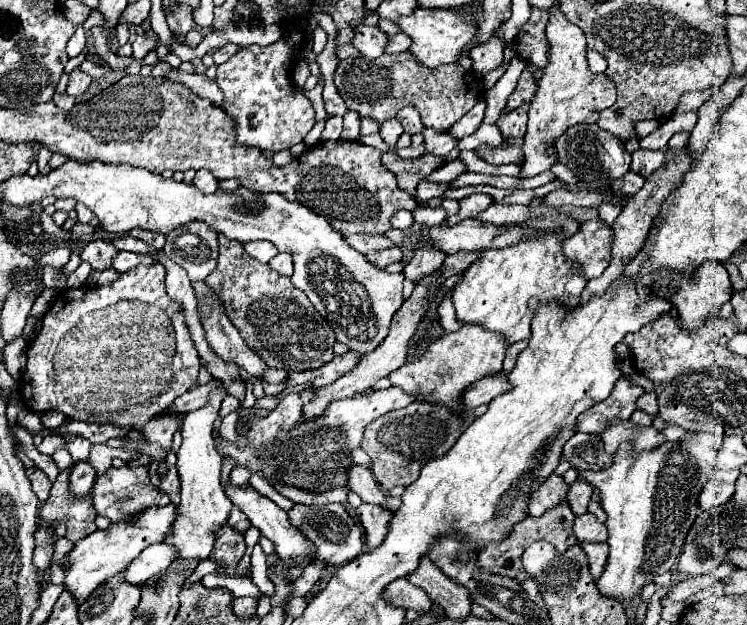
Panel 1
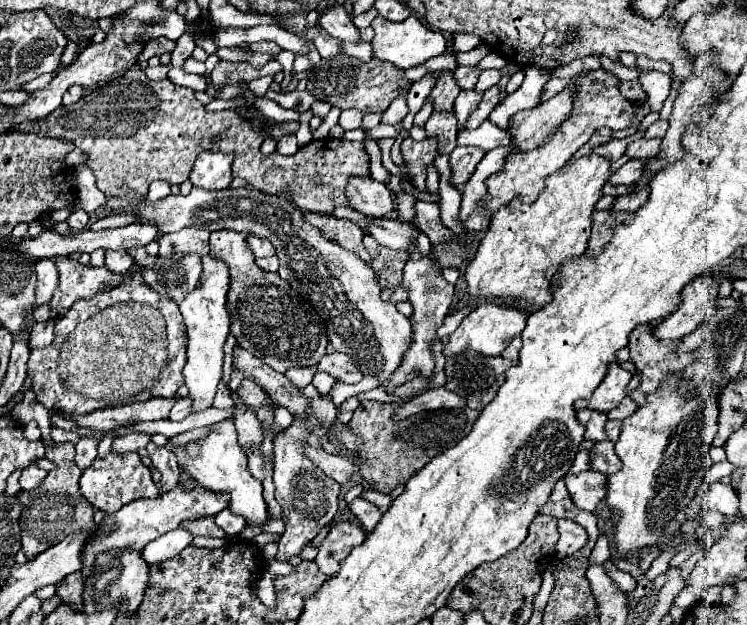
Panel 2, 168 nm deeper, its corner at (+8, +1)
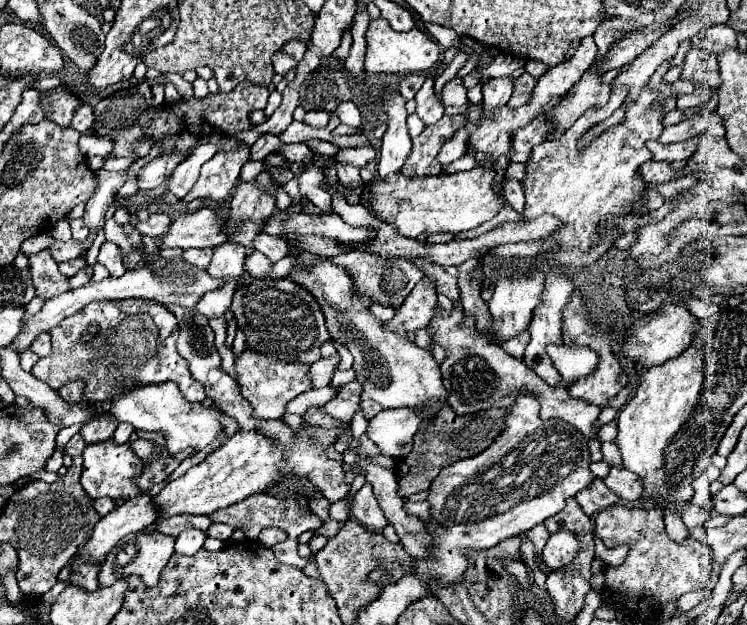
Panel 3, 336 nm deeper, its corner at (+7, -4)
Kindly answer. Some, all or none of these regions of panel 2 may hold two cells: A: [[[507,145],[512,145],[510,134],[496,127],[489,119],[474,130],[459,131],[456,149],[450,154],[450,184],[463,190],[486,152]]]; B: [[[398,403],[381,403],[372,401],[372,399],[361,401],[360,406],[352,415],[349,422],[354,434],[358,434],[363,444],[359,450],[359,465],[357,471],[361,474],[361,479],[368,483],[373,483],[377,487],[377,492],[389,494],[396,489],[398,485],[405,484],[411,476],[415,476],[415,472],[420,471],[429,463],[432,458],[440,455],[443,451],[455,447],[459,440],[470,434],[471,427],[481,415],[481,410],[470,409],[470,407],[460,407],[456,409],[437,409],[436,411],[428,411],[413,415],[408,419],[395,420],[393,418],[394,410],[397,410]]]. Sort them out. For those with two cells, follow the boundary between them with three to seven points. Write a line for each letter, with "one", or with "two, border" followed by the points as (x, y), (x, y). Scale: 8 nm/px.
A: two, border (457, 146), (480, 146), (486, 151)
B: one

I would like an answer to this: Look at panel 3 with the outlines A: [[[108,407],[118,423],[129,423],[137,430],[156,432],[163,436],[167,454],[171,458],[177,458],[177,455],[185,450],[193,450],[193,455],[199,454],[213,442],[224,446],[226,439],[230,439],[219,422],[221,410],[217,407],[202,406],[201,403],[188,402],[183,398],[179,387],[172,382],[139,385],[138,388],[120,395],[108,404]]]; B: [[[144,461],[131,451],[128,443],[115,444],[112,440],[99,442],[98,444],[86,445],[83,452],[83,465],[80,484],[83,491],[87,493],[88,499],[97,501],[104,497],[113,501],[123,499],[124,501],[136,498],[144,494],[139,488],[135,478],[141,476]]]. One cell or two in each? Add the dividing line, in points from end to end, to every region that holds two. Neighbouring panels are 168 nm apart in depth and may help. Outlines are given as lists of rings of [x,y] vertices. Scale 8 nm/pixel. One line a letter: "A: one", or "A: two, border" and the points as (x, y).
A: one
B: one

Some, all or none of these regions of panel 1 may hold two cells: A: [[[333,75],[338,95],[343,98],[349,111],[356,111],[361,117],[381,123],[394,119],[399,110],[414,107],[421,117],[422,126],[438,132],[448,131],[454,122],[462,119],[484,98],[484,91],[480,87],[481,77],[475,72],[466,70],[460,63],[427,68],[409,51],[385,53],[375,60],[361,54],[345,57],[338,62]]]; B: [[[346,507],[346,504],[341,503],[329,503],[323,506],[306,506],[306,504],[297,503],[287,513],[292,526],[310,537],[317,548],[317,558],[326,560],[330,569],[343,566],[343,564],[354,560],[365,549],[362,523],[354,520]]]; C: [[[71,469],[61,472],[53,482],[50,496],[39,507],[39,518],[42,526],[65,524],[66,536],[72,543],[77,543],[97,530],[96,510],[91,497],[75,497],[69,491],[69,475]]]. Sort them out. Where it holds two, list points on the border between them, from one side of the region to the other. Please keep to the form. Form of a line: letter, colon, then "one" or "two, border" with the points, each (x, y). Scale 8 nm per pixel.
A: one
B: one
C: one

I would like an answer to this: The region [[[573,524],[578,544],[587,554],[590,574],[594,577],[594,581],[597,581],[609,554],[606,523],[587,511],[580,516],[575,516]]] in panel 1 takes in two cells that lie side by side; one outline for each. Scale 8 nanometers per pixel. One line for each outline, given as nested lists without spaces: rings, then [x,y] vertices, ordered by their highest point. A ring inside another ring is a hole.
[[[587,511],[574,519],[574,534],[578,543],[607,542],[608,529],[604,520],[598,520],[592,512]]]
[[[607,542],[598,543],[578,543],[582,550],[587,554],[587,561],[589,563],[589,570],[594,581],[598,580],[602,574],[603,568],[606,564],[609,547]]]

